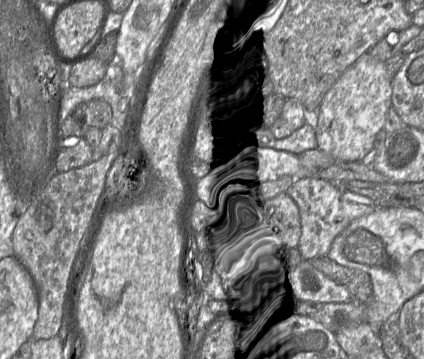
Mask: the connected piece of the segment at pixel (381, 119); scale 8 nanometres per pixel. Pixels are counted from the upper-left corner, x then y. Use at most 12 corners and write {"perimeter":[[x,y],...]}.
{"perimeter":[[365,53],[307,116],[319,150],[368,157],[391,108]]}

